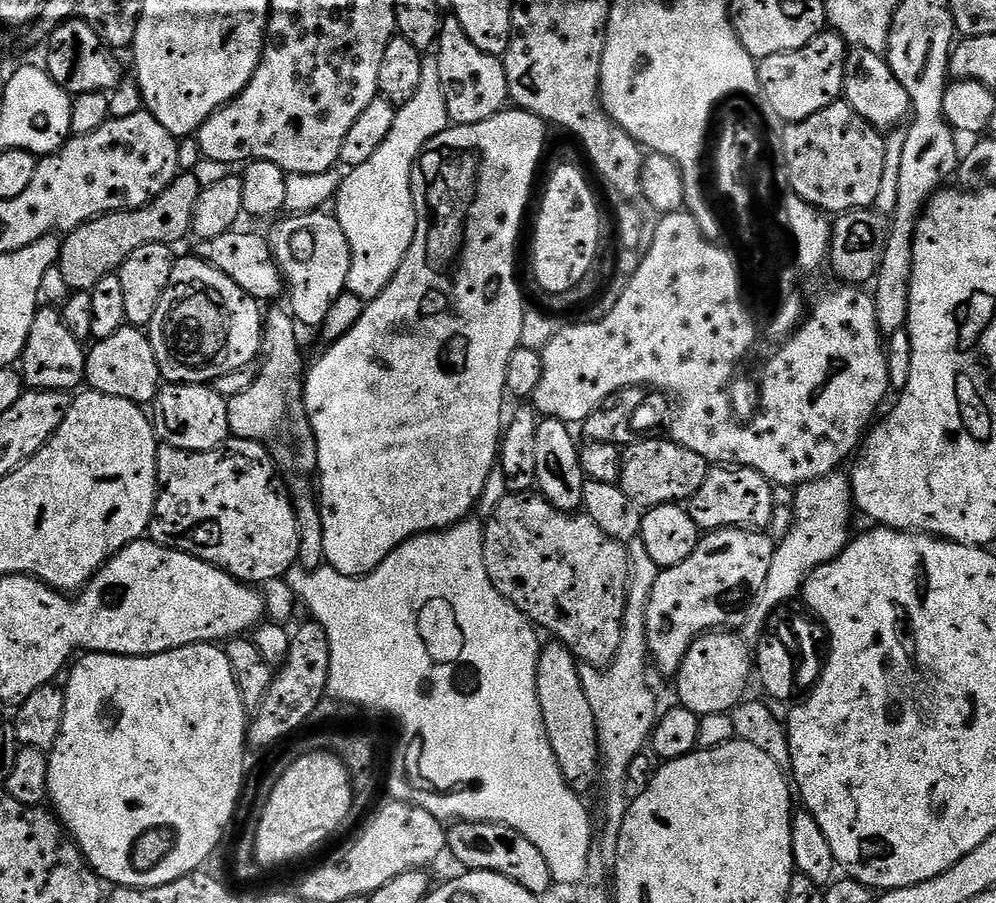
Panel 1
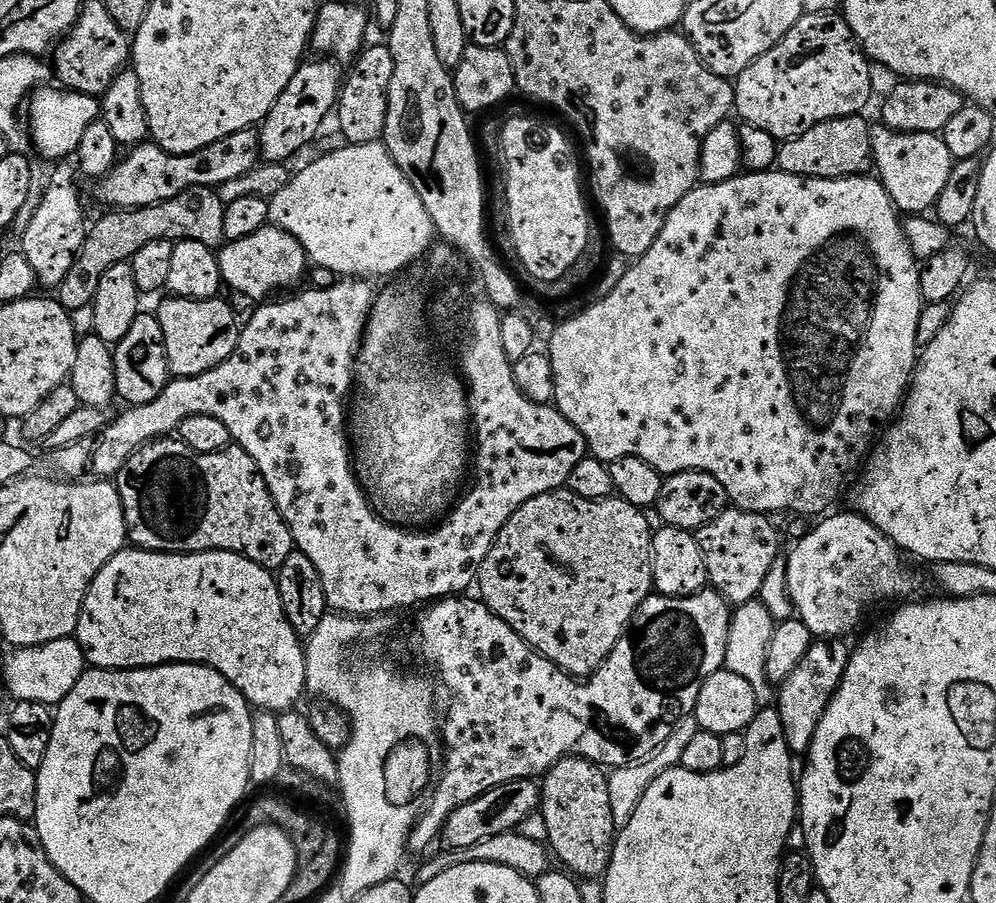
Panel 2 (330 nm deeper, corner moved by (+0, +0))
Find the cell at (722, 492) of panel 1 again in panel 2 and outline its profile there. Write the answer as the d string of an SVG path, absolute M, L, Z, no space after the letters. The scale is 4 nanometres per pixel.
M729 506L714 522L702 526L694 533L698 546L702 546L702 558L706 558L706 570L708 571L708 583L719 596L728 601L729 605L739 606L755 601L762 590L762 582L774 565L776 557L781 555L780 536L776 528L771 524L769 517L762 512L747 512L735 506Z

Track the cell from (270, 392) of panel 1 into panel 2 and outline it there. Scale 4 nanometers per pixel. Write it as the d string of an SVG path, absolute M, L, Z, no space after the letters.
M187 188L182 194L154 206L105 211L105 216L93 228L91 225L87 229L82 250L76 253L76 261L70 266L70 274L66 274L66 282L59 286L61 306L72 313L91 304L102 274L106 274L110 266L129 263L132 256L151 240L193 240L202 242L202 246L219 249L225 243L222 230L225 201L220 200L220 194L215 188Z

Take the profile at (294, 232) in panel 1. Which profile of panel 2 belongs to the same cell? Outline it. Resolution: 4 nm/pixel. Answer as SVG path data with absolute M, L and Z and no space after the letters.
M271 226L250 234L250 238L242 238L225 243L218 252L222 278L227 287L241 292L248 300L264 302L269 299L271 292L279 288L292 288L304 276L304 271L310 268L306 250L290 234L280 228Z

